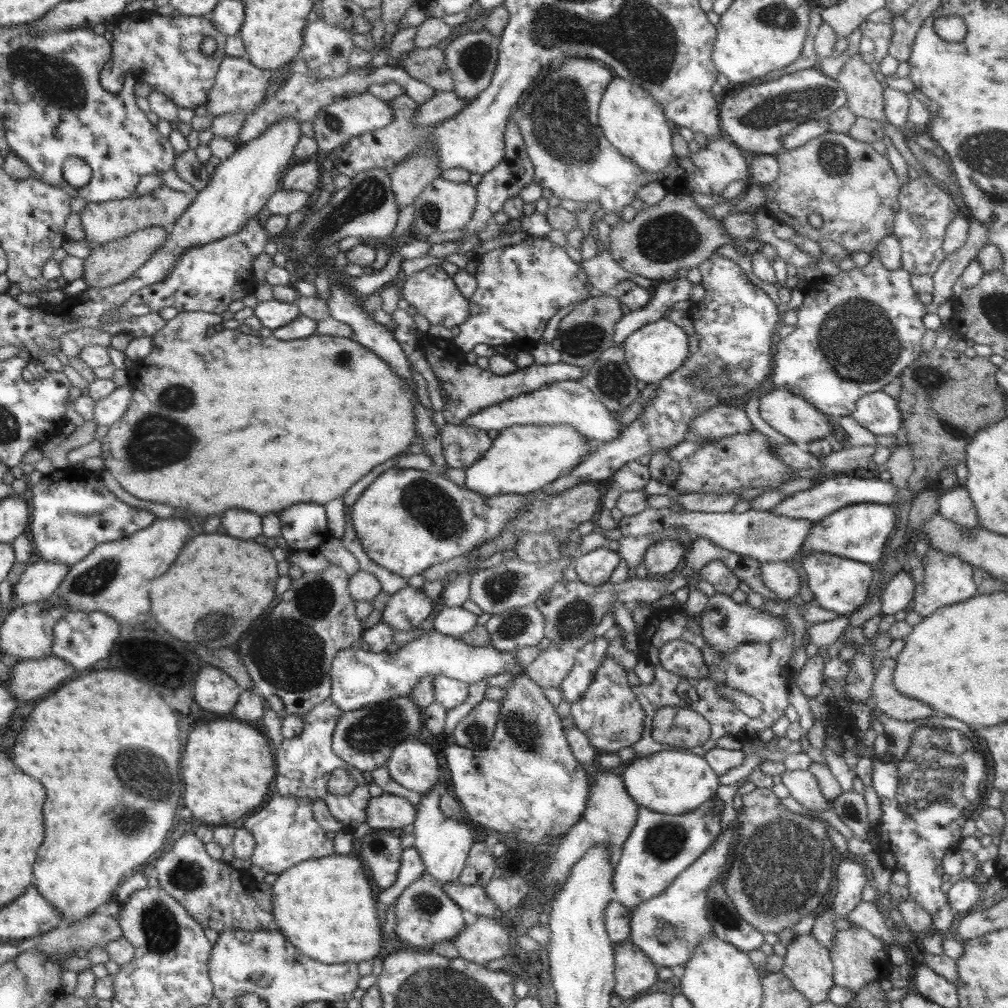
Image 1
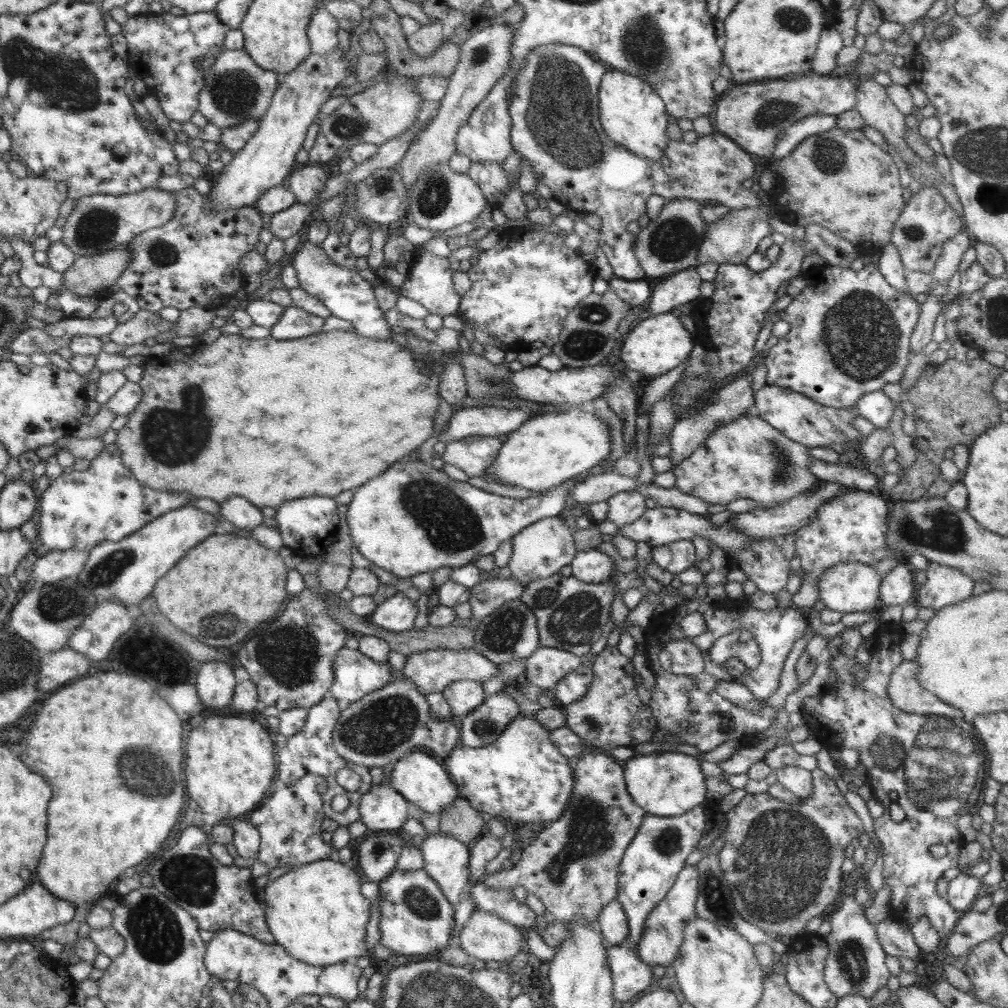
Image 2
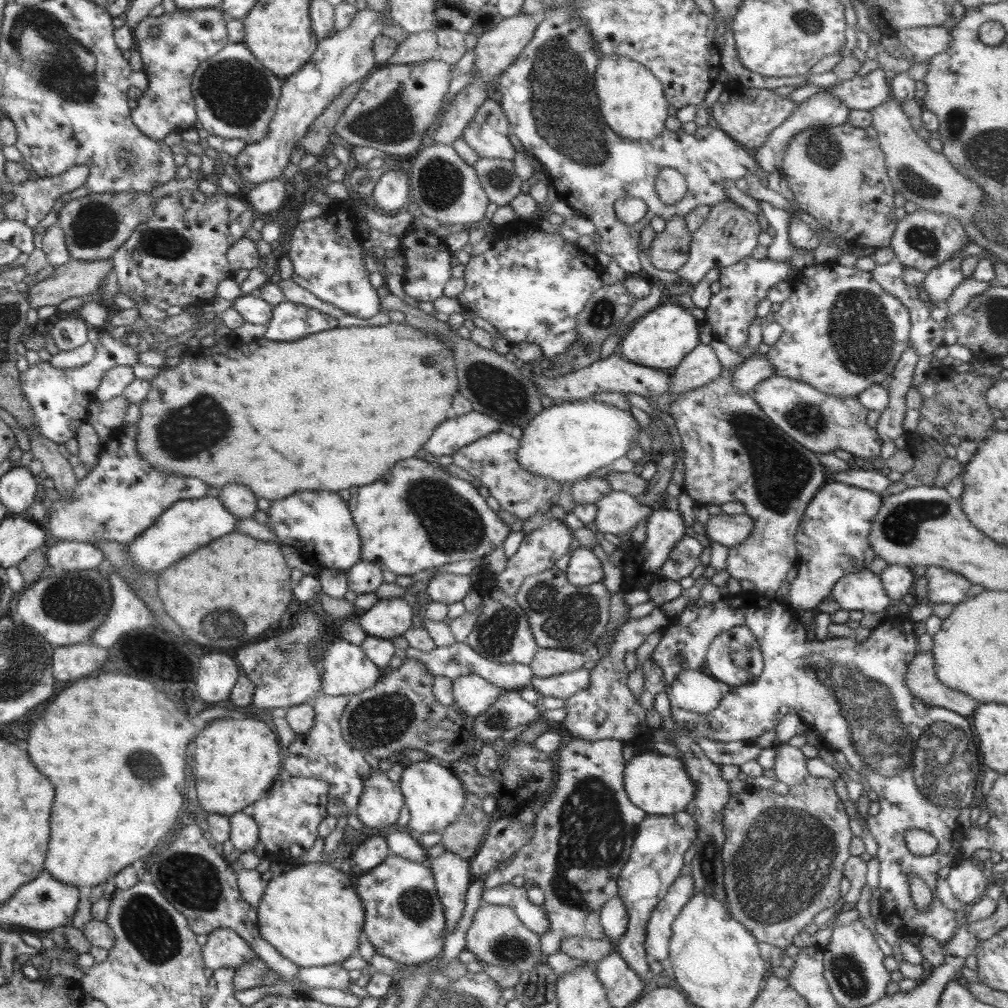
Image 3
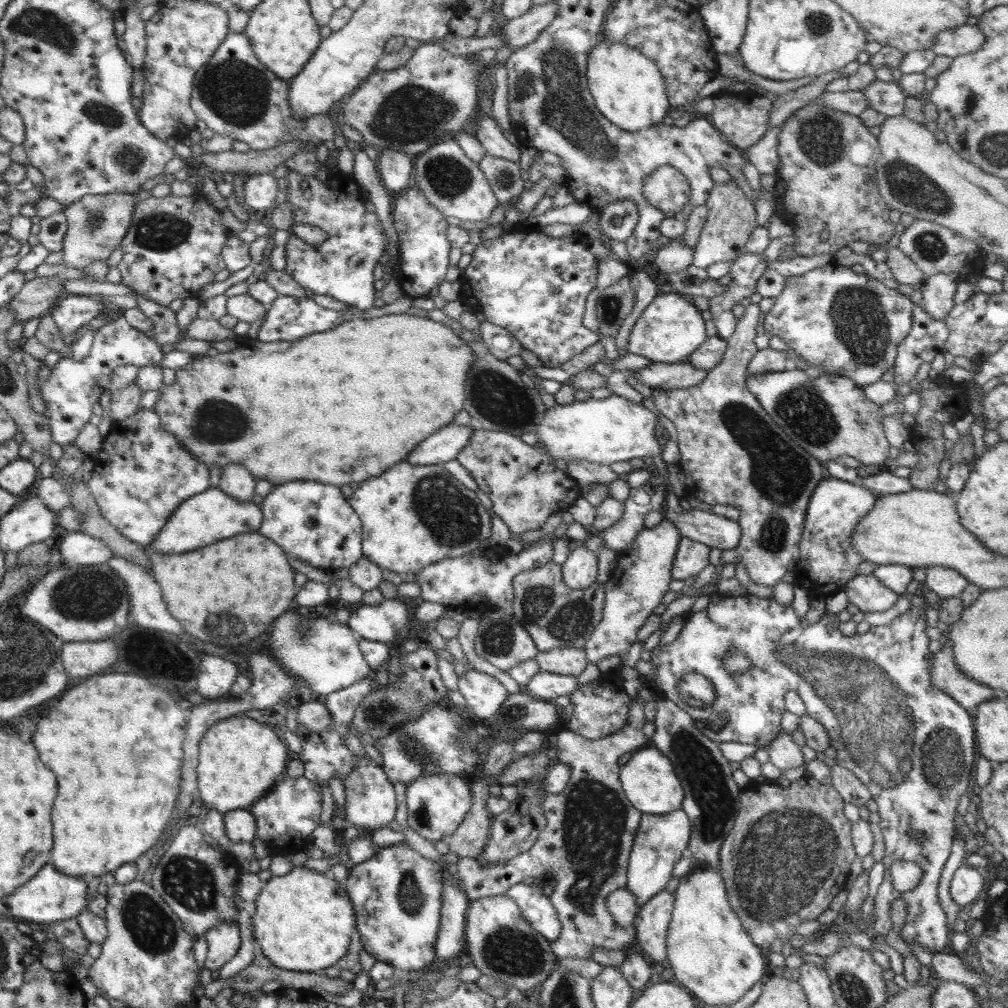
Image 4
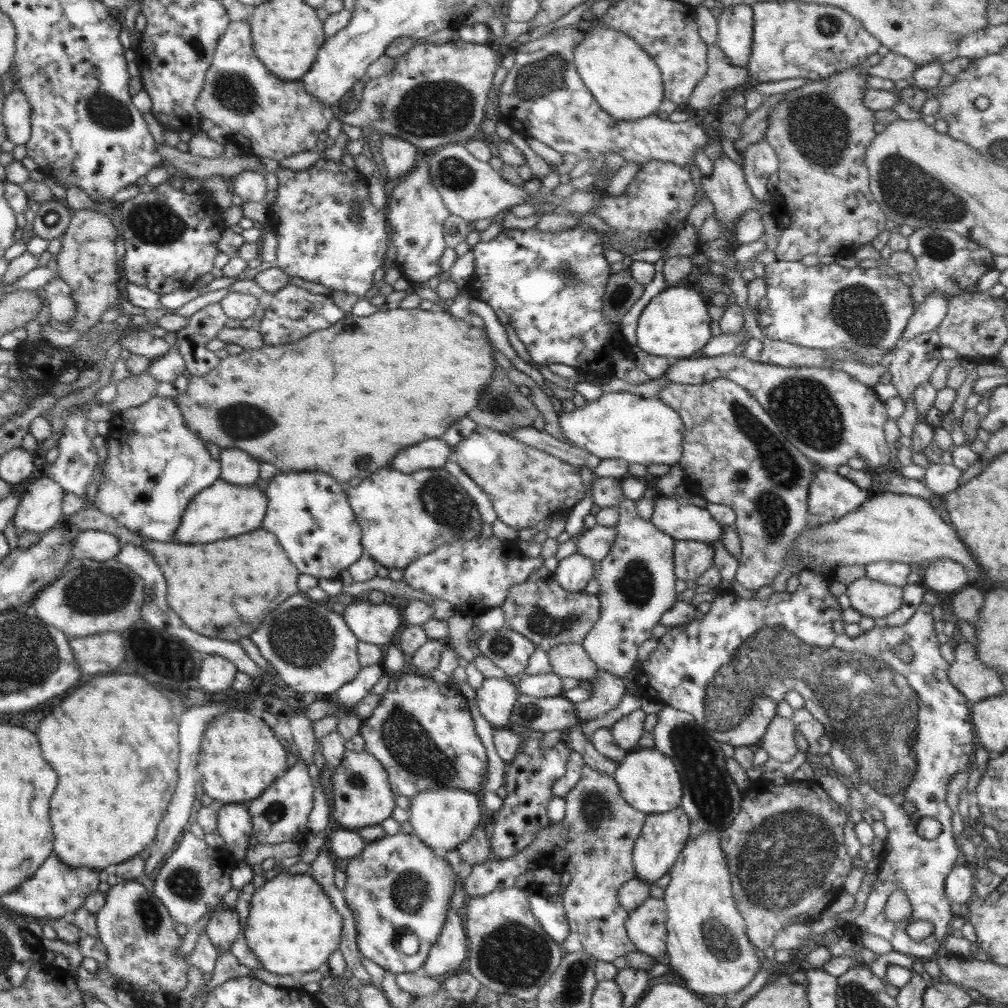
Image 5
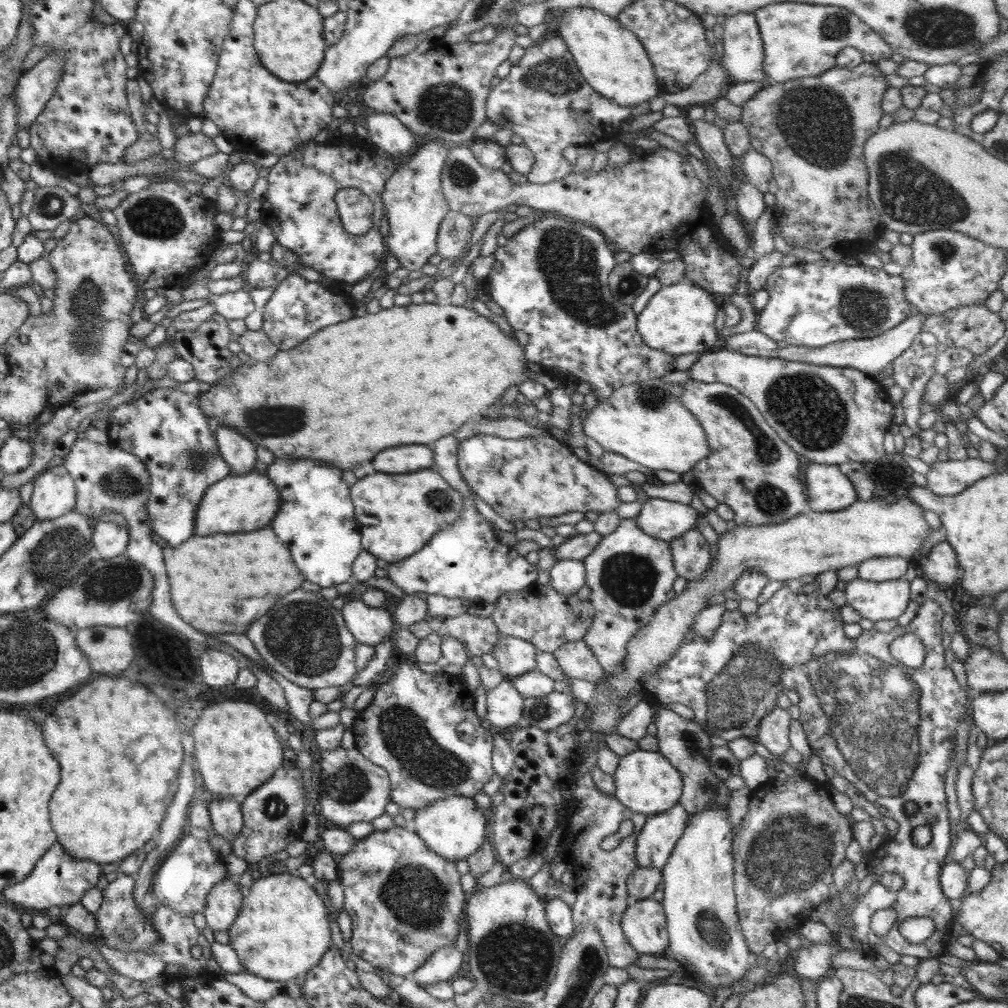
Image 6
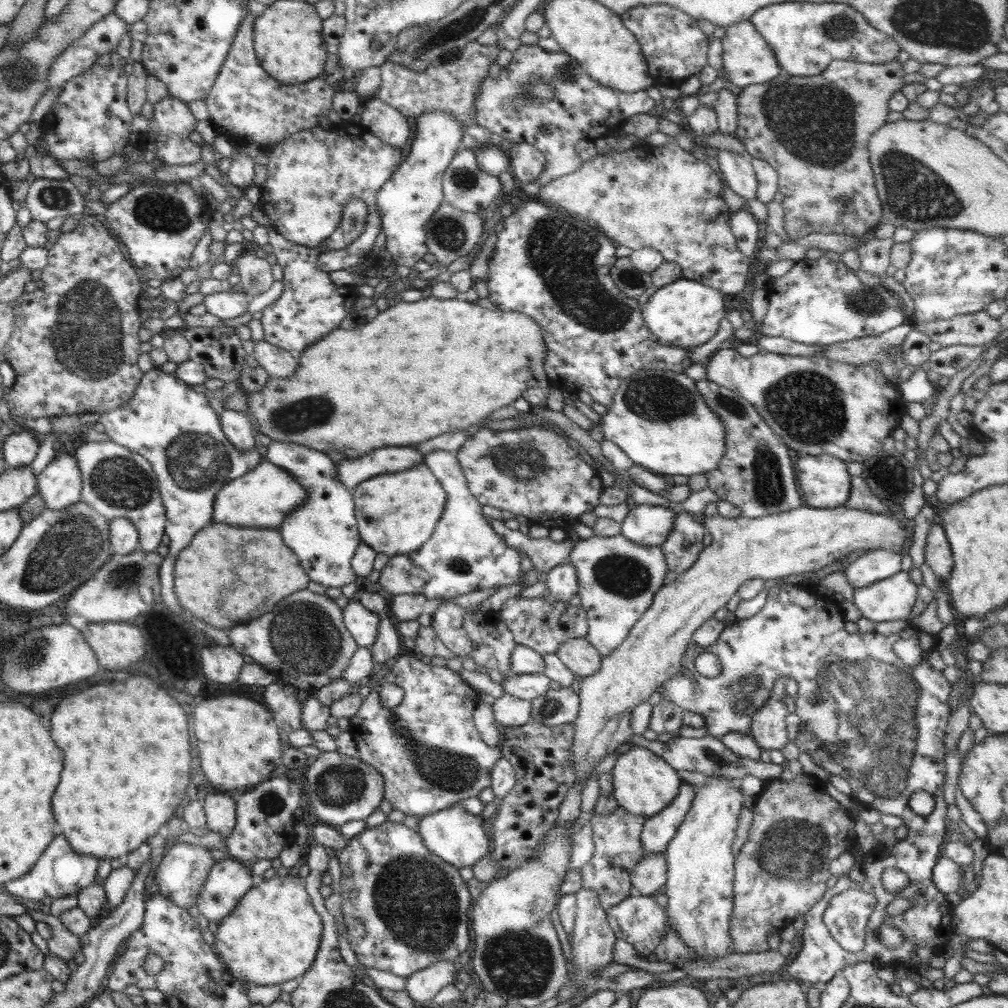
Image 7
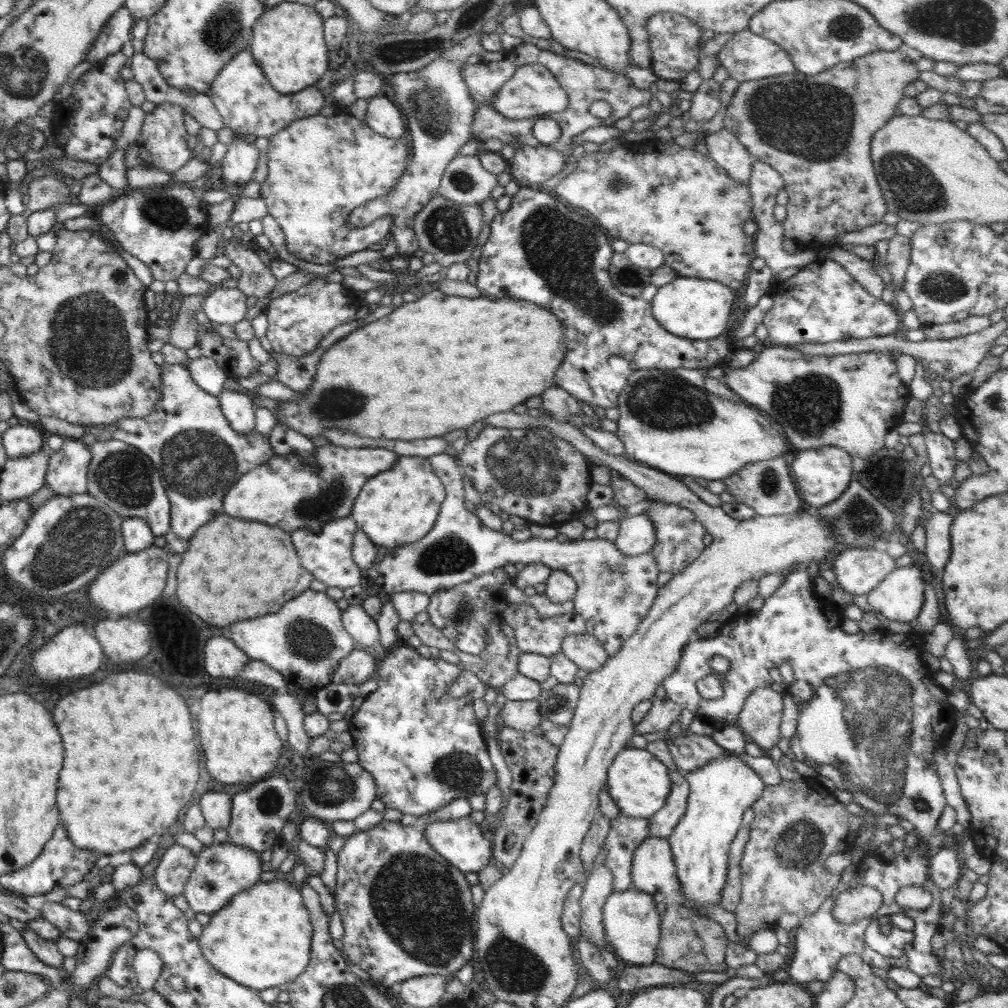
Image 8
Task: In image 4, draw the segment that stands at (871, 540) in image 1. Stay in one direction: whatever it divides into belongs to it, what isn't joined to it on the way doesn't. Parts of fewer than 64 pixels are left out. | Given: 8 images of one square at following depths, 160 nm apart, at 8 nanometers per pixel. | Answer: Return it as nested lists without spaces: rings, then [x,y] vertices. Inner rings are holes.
[[[838,478],[822,479],[816,485],[807,506],[795,581],[807,592],[810,599],[827,597],[842,590],[857,575],[856,568],[865,558],[852,546],[851,534],[858,521],[872,510],[876,499],[877,495],[870,489],[851,482],[842,482]]]

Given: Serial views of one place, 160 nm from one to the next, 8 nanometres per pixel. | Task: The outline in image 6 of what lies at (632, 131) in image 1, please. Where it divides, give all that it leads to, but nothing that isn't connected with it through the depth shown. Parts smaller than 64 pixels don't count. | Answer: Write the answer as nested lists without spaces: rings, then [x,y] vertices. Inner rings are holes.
[[[575,6],[558,13],[551,32],[566,43],[581,75],[597,93],[602,94],[615,105],[632,108],[643,102],[649,103],[654,96],[659,94],[659,82],[656,80],[655,70],[652,61],[646,54],[646,49],[638,40],[638,37],[632,31],[624,28],[615,17],[585,6]]]

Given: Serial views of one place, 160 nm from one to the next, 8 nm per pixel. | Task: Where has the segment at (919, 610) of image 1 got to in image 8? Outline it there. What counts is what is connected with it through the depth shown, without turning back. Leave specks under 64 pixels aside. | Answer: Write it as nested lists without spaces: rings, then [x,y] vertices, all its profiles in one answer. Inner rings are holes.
[[[934,511],[932,516],[925,522],[926,546],[924,556],[931,564],[932,569],[943,570],[950,558],[951,538],[950,527],[953,516],[948,512]]]

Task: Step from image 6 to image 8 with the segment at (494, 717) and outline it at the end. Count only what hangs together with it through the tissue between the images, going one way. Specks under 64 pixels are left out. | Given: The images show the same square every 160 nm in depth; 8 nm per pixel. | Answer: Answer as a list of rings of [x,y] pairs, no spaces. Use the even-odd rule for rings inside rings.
[[[507,700],[499,711],[504,724],[514,730],[528,732],[534,730],[541,723],[541,714],[537,700],[512,701]]]

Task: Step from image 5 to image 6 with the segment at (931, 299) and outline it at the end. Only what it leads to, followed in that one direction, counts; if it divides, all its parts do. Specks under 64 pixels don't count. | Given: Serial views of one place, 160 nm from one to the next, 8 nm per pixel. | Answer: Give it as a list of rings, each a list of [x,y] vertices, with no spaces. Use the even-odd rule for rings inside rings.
[[[920,313],[913,316],[910,315],[906,320],[898,324],[898,326],[886,330],[886,332],[872,338],[843,340],[816,348],[780,343],[777,350],[777,356],[774,357],[818,366],[833,366],[838,368],[850,367],[861,370],[868,376],[873,377],[875,374],[883,372],[885,366],[888,366],[890,362],[911,345],[914,337],[922,331],[922,325],[927,316],[928,314]]]

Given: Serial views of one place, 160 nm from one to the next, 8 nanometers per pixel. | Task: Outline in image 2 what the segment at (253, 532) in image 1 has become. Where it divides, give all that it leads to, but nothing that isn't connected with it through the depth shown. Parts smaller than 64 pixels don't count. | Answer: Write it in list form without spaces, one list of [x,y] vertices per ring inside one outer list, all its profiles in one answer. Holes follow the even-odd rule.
[[[232,496],[220,505],[220,514],[232,523],[232,526],[242,531],[251,531],[264,520],[260,508],[252,506],[246,498]]]

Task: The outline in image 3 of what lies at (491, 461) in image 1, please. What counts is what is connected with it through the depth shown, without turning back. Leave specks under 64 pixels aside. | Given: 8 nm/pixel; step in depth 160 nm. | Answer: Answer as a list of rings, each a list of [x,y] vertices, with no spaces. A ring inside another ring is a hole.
[[[586,397],[583,399],[578,399],[577,401],[560,402],[550,406],[549,408],[544,407],[538,415],[534,416],[534,418],[530,420],[530,423],[528,423],[528,425],[526,425],[522,431],[523,437],[519,440],[521,443],[519,449],[517,450],[517,459],[521,464],[521,467],[526,469],[529,473],[535,474],[537,477],[556,481],[560,486],[562,486],[564,482],[575,483],[587,478],[590,474],[592,474],[592,472],[596,472],[598,468],[610,466],[616,459],[624,457],[629,451],[631,444],[637,440],[638,434],[641,432],[641,428],[631,412],[626,412],[626,410],[622,410],[616,406],[613,406],[612,404],[602,402],[601,400],[599,402],[598,399],[592,399],[592,397]]]

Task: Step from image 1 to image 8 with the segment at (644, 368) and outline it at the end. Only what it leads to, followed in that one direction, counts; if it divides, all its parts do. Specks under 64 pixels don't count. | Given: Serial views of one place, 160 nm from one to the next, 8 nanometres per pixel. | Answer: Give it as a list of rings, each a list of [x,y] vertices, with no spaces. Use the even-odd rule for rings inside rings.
[[[678,276],[673,282],[659,288],[651,302],[651,309],[665,331],[677,337],[705,341],[726,335],[734,294],[734,290],[720,282]]]

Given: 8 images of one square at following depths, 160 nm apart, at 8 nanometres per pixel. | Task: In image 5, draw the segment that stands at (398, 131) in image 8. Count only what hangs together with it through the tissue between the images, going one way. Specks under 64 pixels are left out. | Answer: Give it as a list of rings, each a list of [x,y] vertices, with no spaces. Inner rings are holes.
[[[382,134],[380,143],[382,144],[380,151],[387,170],[389,184],[395,183],[396,180],[416,167],[418,150],[412,144],[386,134]]]

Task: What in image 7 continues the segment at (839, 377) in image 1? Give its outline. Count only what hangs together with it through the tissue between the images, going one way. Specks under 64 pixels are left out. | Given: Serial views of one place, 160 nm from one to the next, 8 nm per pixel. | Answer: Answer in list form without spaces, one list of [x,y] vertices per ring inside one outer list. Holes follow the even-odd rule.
[[[824,256],[810,260],[804,257],[795,261],[794,267],[781,278],[771,279],[765,284],[768,291],[768,311],[758,329],[764,336],[780,336],[801,342],[826,346],[837,342],[882,334],[910,319],[905,312],[904,303],[890,294],[888,288],[866,287],[856,274],[852,273],[842,261],[832,261]]]

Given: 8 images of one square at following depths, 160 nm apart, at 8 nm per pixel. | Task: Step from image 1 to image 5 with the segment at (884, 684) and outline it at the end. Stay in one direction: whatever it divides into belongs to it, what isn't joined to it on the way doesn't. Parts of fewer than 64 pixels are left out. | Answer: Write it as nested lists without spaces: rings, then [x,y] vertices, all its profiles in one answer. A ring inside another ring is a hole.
[[[957,639],[954,654],[954,662],[949,664],[948,680],[968,704],[1005,693],[999,674],[993,668],[982,666],[970,643]]]

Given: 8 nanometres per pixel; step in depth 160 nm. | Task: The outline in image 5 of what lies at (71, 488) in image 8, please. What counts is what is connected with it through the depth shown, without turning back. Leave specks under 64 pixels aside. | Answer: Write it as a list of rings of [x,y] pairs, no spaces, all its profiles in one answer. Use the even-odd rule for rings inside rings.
[[[48,475],[27,482],[20,490],[19,505],[13,518],[17,534],[20,531],[44,534],[63,523],[61,502],[64,493],[65,490]]]

